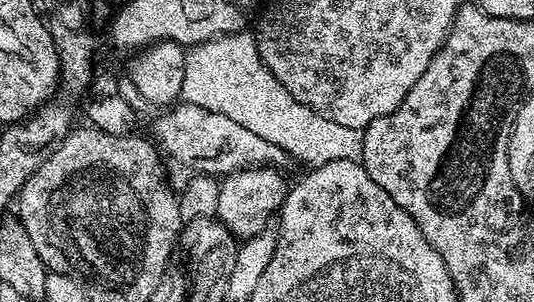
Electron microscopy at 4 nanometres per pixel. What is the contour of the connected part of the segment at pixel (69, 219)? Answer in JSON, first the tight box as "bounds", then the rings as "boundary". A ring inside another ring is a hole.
{"bounds":[17,126,185,280],"boundary":[[[86,126],[87,128],[76,127],[70,131],[66,137],[59,143],[55,144],[50,149],[49,155],[44,159],[37,170],[31,177],[24,183],[17,195],[17,205],[19,204],[19,213],[17,219],[22,224],[23,229],[29,234],[29,242],[33,242],[33,250],[41,258],[41,262],[52,273],[69,276],[71,279],[76,280],[77,277],[93,278],[93,272],[97,270],[97,262],[101,258],[133,258],[133,240],[137,240],[137,248],[135,252],[143,254],[141,258],[159,258],[159,264],[172,263],[171,251],[175,248],[175,243],[180,243],[181,233],[185,228],[185,221],[181,218],[181,210],[179,209],[179,197],[167,185],[167,180],[163,177],[163,164],[159,161],[161,152],[158,147],[150,139],[142,140],[141,137],[135,136],[136,134],[128,134],[126,136],[114,136],[108,132],[100,132],[94,126]]]}

